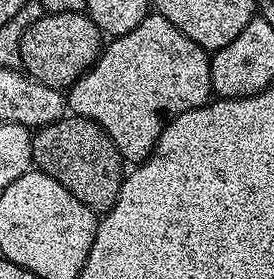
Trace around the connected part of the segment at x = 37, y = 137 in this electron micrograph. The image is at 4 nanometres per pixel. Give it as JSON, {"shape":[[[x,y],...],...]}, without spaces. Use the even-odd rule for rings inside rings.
{"shape":[[[65,116],[39,129],[31,140],[31,156],[37,169],[52,176],[56,184],[64,184],[90,210],[105,212],[116,204],[124,177],[124,159],[116,144],[92,120]]]}

